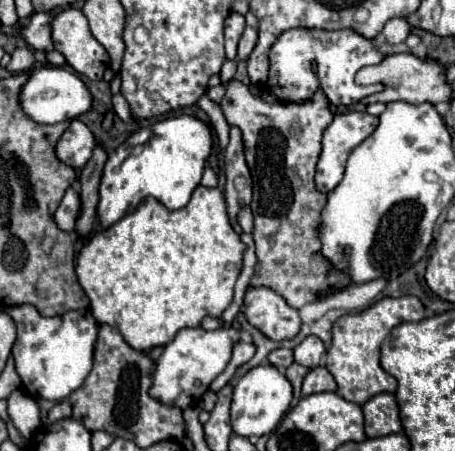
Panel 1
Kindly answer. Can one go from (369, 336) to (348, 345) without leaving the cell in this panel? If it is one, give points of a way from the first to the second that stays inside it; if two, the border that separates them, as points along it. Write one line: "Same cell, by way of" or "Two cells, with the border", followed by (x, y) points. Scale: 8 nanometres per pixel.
Same cell, by way of (358, 338)

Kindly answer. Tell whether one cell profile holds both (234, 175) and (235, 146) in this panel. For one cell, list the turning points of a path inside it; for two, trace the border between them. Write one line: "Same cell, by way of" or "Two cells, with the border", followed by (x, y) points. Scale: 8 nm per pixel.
Same cell, by way of (230, 156)

